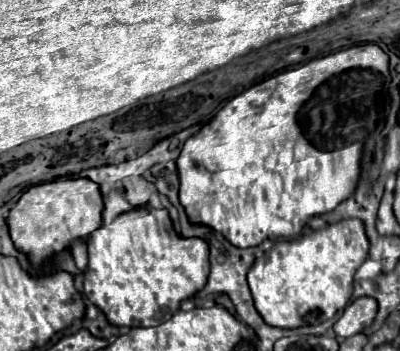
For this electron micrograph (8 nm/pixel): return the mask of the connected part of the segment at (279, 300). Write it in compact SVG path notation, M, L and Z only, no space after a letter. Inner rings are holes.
M343 219L297 239L277 241L267 253L255 259L247 273L257 311L269 325L283 329L317 325L331 319L349 303L353 275L367 259L367 253L369 239L359 219Z

